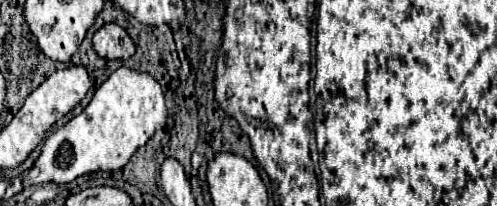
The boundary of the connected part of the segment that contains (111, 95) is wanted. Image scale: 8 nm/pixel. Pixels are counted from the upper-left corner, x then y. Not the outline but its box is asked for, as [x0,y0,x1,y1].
[21,66,167,188]

